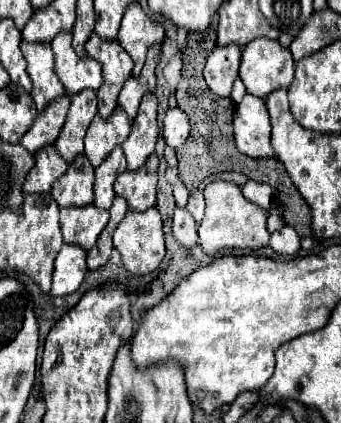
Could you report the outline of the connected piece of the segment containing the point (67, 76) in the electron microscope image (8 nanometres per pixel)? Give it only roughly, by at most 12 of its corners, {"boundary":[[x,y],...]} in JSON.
{"boundary":[[70,31],[50,45],[56,73],[70,95],[98,91],[102,67],[90,55],[76,55]]}

